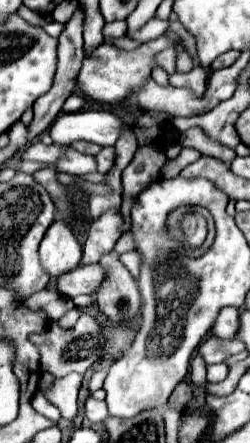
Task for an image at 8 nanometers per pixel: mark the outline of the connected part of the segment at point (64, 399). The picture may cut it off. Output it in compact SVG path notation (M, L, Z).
M73 372L73 374L67 374L65 378L55 378L51 382L51 386L41 390L45 394L45 398L53 406L57 406L61 416L67 420L73 420L77 414L77 394L79 394L81 380L83 380L83 376Z

